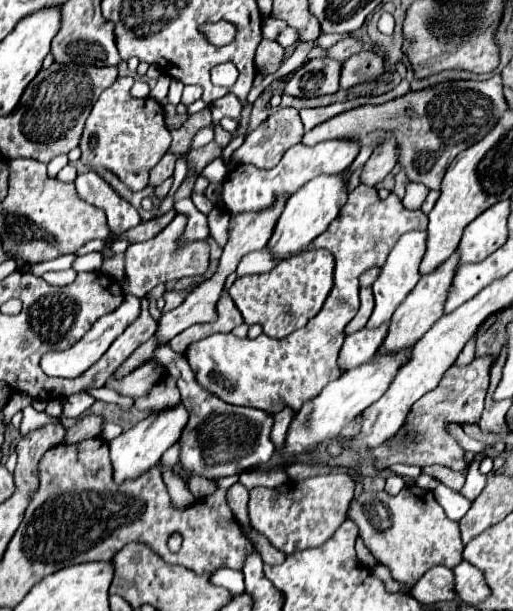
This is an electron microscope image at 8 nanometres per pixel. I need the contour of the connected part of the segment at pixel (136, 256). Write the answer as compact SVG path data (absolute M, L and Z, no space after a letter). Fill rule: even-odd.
M183 214L175 216L173 222L159 232L159 236L147 240L147 242L137 242L131 244L125 252L125 294L143 298L149 294L159 282L171 282L179 280L183 276L195 276L195 274L205 274L209 266L210 248L205 241L179 242L183 236L187 218Z

